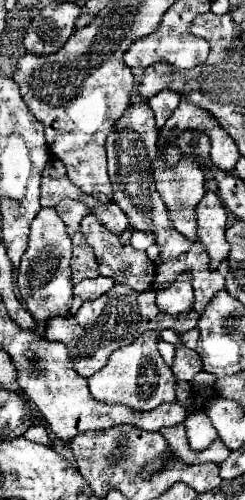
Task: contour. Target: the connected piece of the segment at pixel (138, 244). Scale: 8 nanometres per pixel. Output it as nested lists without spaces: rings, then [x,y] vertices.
[[[137,230],[137,239],[131,239],[130,244],[137,250],[146,250],[154,243],[154,233],[147,233]]]

